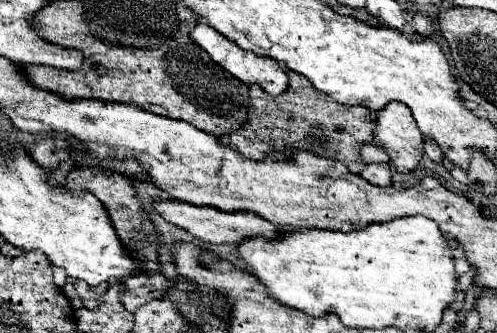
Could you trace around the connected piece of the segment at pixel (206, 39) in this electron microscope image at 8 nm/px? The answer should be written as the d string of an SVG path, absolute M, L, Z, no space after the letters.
M197 23L197 27L191 31L191 37L193 41L203 47L211 59L215 63L219 63L223 69L227 69L233 77L237 77L241 83L247 83L247 85L259 85L263 91L267 91L269 95L281 95L287 87L289 87L289 79L287 79L287 73L285 69L281 67L281 63L277 63L275 59L269 59L269 57L259 57L259 55L253 55L253 51L245 51L241 47L237 47L231 39L225 39L219 31L215 31L213 27L209 27L207 23Z

